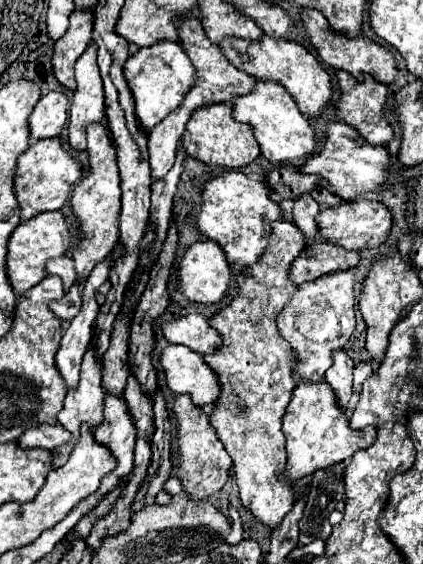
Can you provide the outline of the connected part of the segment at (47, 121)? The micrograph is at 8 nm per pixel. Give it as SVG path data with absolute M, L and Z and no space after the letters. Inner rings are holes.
M48 92L38 100L34 112L28 118L30 138L34 140L54 138L62 132L66 120L68 120L68 98L62 92Z

